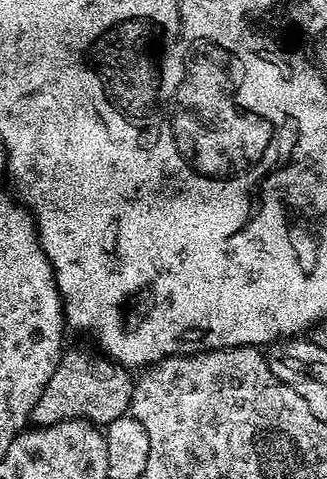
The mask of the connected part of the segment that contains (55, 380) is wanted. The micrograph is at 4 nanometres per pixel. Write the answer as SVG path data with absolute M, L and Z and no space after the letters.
M70 353L63 357L56 372L52 372L52 380L48 380L40 400L36 400L32 408L30 422L34 426L51 426L69 418L84 418L87 422L104 428L129 411L135 383L131 371L105 356L97 357Z

